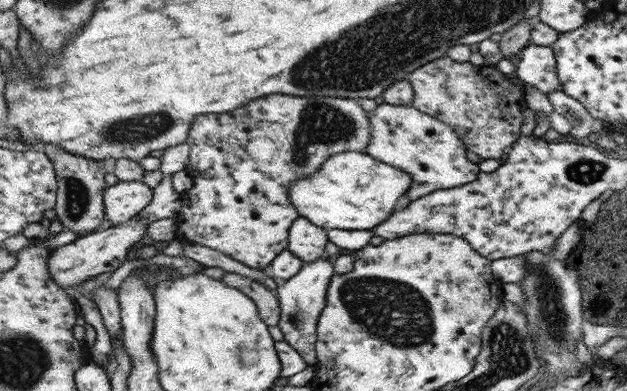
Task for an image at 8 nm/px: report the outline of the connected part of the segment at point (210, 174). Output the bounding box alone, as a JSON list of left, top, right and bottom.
[178,93,372,270]

